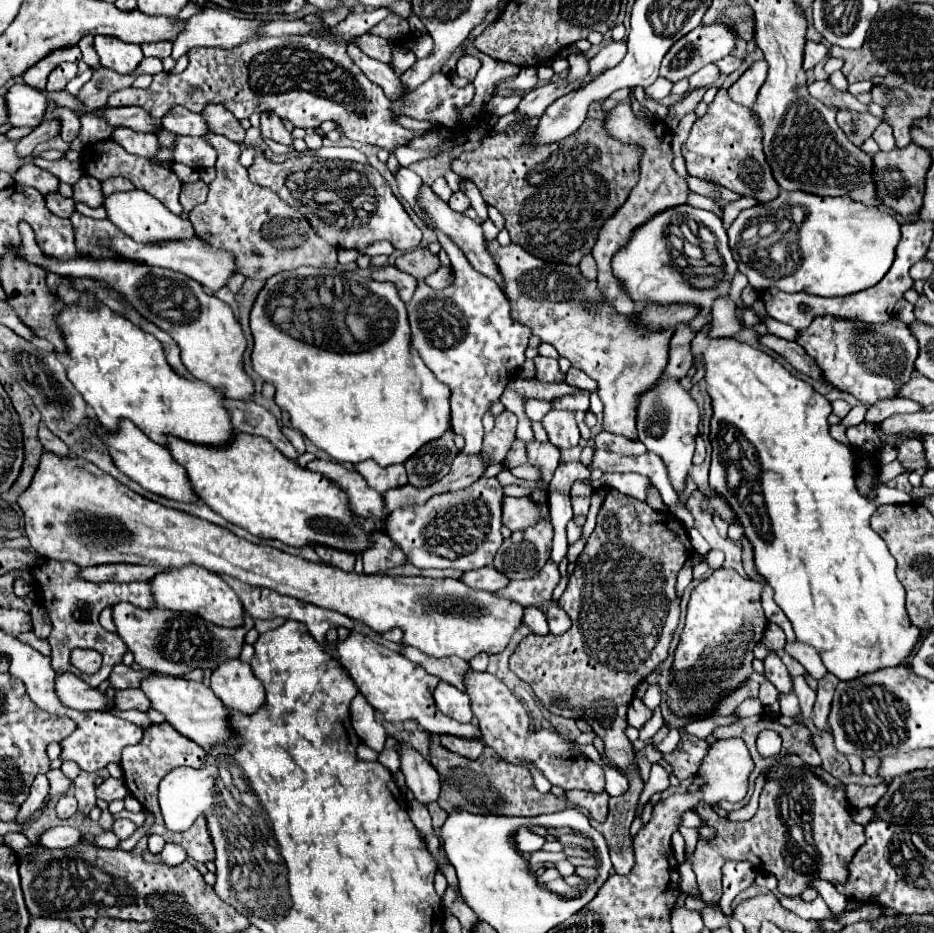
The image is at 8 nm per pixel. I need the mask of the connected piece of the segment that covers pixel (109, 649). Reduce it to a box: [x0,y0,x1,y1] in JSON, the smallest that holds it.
[35,557,155,687]

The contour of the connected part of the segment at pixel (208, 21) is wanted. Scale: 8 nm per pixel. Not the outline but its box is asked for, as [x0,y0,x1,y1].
[173,7,261,59]

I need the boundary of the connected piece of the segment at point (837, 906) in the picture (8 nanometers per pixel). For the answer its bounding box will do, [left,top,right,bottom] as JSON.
[807,879,847,913]

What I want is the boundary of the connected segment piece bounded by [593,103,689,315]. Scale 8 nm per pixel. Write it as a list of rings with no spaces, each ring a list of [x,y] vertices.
[[[619,103],[617,107],[613,107],[605,121],[607,121],[607,131],[615,139],[619,139],[623,143],[639,143],[645,149],[643,161],[641,161],[639,183],[629,193],[629,199],[623,203],[623,207],[611,219],[607,219],[607,223],[599,231],[599,239],[593,247],[593,257],[599,267],[599,277],[597,277],[599,289],[603,291],[605,299],[617,309],[617,313],[629,315],[635,311],[635,303],[633,303],[633,299],[627,299],[627,295],[623,295],[623,287],[619,287],[619,279],[615,279],[615,275],[611,271],[611,259],[613,259],[615,251],[619,251],[619,247],[623,247],[623,243],[627,243],[627,239],[631,239],[633,231],[639,229],[643,223],[647,223],[647,219],[655,217],[659,211],[667,211],[671,207],[685,205],[687,195],[689,195],[689,187],[687,187],[687,181],[683,177],[679,177],[673,169],[673,157],[675,157],[673,149],[671,149],[673,135],[663,121],[649,123],[649,121],[635,117],[629,103]]]

